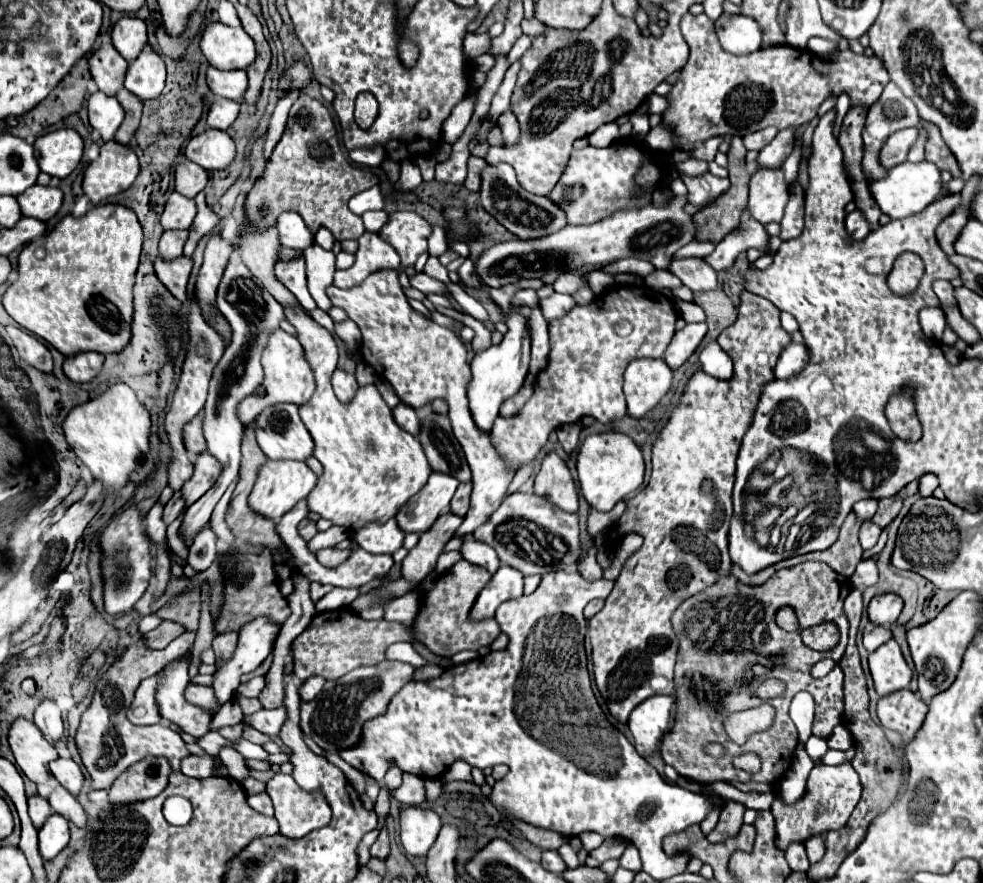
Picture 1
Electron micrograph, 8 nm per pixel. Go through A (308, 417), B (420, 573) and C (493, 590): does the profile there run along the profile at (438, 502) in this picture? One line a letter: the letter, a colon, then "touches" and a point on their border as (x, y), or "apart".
A: touches (413, 495)
B: touches (434, 522)
C: apart

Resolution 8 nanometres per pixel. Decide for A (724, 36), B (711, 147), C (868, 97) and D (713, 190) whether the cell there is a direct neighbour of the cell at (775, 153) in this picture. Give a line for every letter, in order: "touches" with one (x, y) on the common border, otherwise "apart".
A: apart
B: apart
C: touches (788, 127)
D: apart

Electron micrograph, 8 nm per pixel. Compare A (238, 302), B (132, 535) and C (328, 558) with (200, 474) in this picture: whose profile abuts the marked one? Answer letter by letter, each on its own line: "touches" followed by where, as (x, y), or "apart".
A: touches (214, 482)
B: apart
C: apart

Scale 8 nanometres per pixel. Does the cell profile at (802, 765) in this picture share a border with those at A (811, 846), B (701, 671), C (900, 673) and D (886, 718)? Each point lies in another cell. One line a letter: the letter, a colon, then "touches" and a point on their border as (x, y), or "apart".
A: apart
B: touches (791, 763)
C: apart
D: apart

